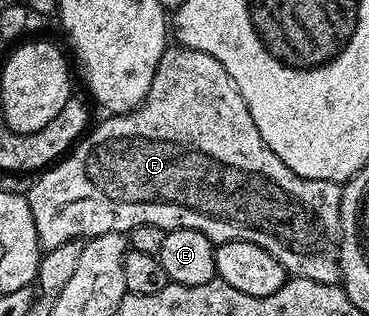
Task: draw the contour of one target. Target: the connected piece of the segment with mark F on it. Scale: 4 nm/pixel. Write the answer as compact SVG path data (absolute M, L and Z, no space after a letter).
M182 45L168 46L153 77L153 85L142 103L134 111L112 114L104 123L94 127L95 124L58 162L46 168L36 178L33 189L29 189L26 193L25 205L33 213L33 225L37 225L39 246L44 252L57 249L57 245L94 239L95 236L110 231L129 233L137 225L157 225L164 233L184 227L197 229L197 233L205 233L205 237L209 237L216 245L229 241L249 241L268 251L286 269L288 276L296 279L308 279L318 283L340 282L339 238L341 237L342 186L333 181L297 177L297 173L293 173L293 169L289 169L285 161L281 161L281 157L277 157L277 153L273 153L273 149L269 149L265 141L261 141L261 133L257 133L257 125L253 125L253 117L249 113L249 105L245 105L245 97L241 97L237 85L233 85L233 77L225 73L221 61L209 57L209 53L201 53L197 49L189 49Z

